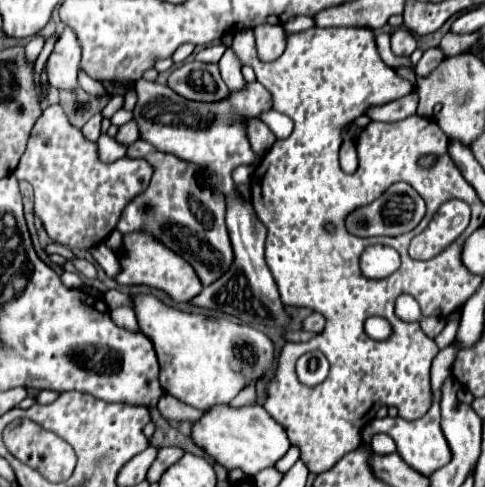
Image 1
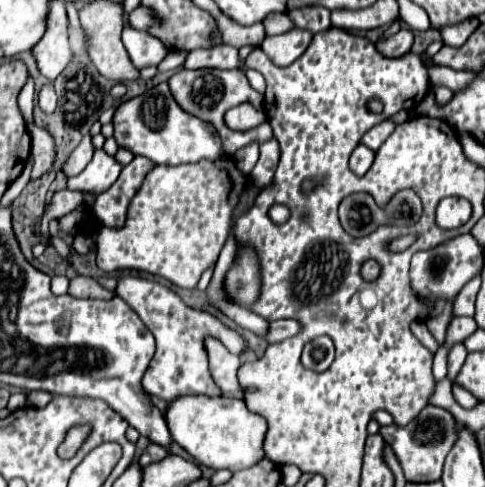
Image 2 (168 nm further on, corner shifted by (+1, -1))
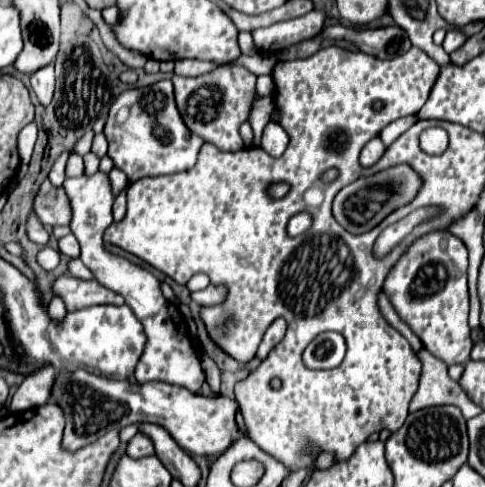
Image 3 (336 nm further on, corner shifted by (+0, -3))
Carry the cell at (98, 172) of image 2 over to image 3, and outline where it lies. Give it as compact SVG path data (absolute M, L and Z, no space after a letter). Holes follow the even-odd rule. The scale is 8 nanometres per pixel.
M95 172L91 176L79 176L79 178L67 178L63 182L63 188L71 200L73 220L71 220L71 232L81 244L81 260L83 264L95 274L95 280L101 282L105 288L115 290L125 298L125 304L131 306L133 314L139 318L139 322L145 328L147 334L147 346L143 350L143 356L135 370L135 380L139 384L147 382L167 382L175 386L183 386L191 392L199 392L199 388L205 382L205 372L201 368L201 360L197 356L195 346L191 344L185 322L177 310L175 304L171 304L163 292L161 282L141 266L131 264L125 258L111 256L103 248L103 232L113 222L111 216L111 204L113 204L113 190L109 176L105 172Z

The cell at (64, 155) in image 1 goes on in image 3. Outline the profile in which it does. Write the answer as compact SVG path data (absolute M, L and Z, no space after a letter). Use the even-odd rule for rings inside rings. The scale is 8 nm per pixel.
M45 66L41 70L37 70L33 76L31 76L31 86L39 98L39 102L43 106L51 104L51 96L55 92L55 74L53 74L53 66Z

